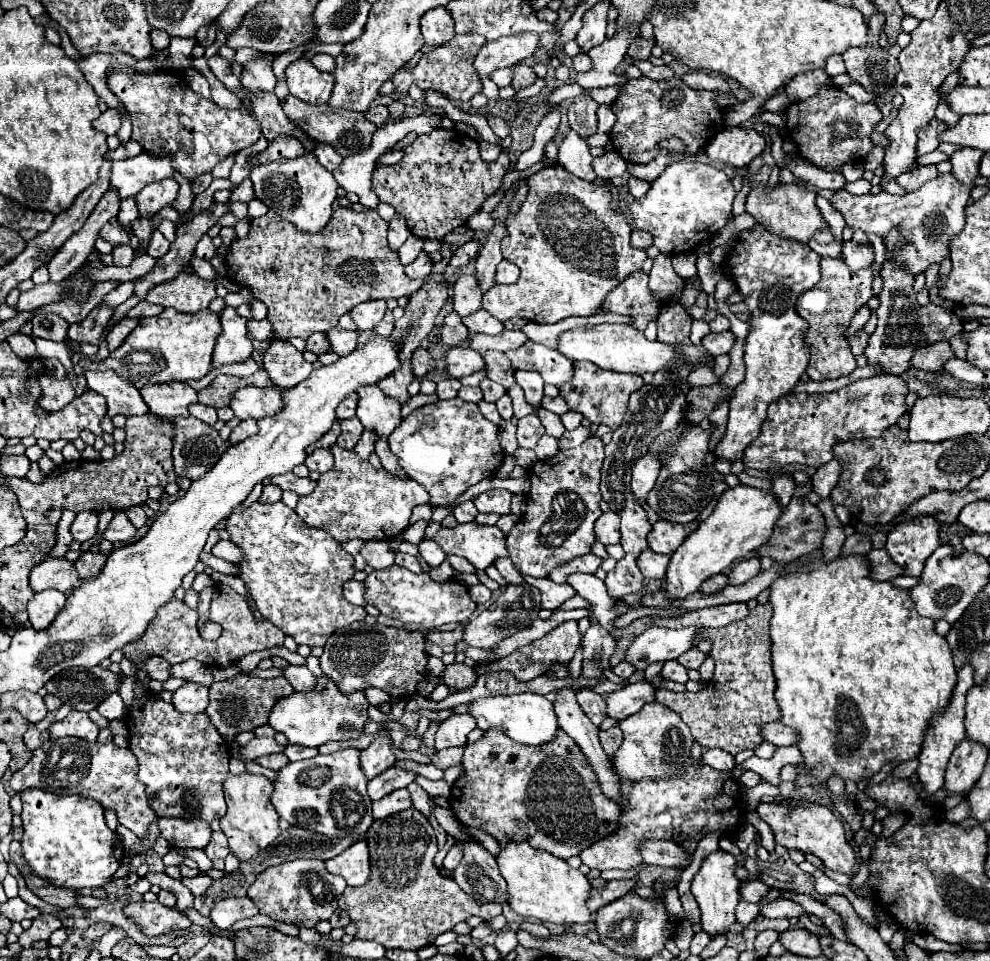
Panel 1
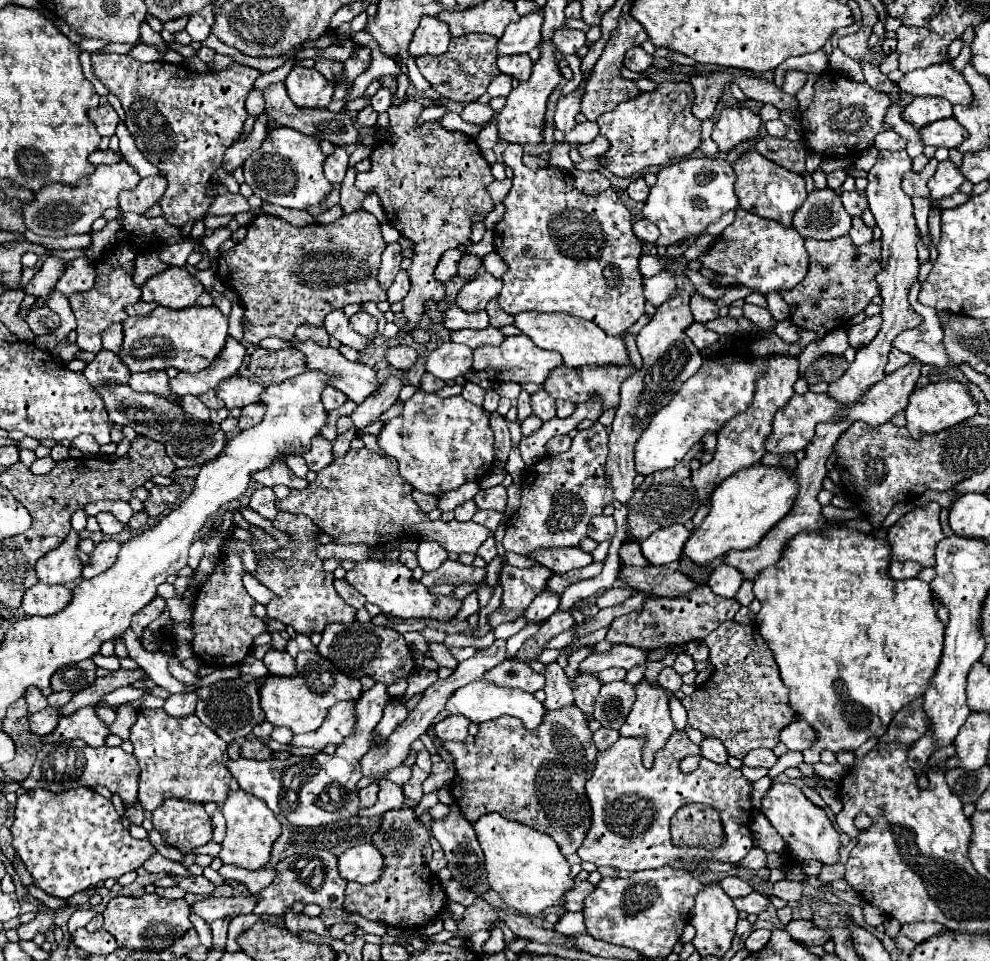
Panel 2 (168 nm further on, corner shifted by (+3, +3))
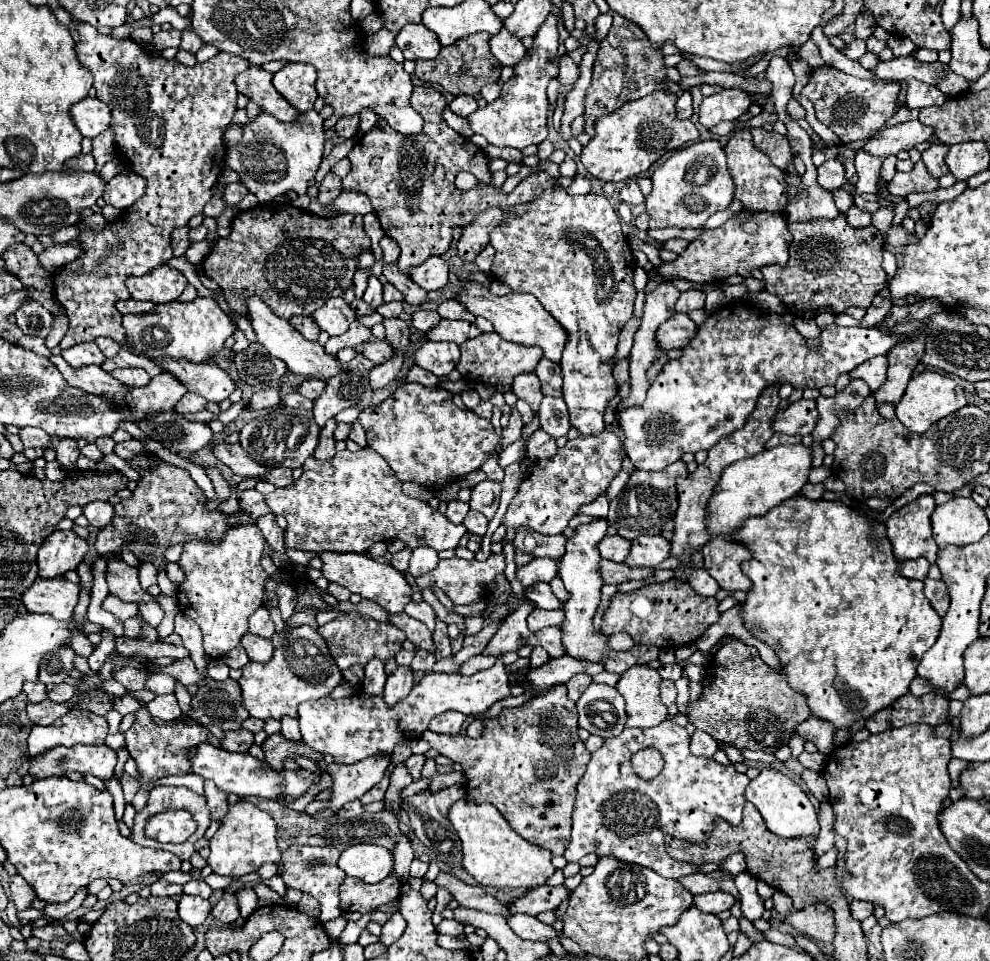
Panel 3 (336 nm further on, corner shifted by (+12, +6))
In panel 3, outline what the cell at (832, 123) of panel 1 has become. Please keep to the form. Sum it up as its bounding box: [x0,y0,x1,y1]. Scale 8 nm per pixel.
[801,66,901,144]

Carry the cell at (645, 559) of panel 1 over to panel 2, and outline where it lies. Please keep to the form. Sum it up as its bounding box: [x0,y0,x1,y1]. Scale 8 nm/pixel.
[620,541,648,567]

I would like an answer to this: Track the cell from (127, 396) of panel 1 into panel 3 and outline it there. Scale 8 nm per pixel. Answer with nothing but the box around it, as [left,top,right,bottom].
[61,342,105,368]

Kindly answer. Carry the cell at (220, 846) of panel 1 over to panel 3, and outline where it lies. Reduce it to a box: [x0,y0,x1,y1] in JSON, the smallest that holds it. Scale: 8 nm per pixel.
[205,780,227,822]

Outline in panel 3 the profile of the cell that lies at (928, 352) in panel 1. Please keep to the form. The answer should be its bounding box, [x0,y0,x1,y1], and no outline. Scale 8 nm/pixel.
[849,356,887,392]

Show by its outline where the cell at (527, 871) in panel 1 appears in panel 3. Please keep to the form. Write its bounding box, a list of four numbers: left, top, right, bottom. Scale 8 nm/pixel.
[449,798,555,890]

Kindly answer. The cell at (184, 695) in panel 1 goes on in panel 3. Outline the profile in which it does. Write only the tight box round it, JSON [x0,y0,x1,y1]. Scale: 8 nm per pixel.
[147,694,183,722]

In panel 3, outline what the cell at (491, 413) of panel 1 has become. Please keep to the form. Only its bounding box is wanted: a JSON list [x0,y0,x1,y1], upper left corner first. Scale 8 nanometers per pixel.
[481,454,503,482]

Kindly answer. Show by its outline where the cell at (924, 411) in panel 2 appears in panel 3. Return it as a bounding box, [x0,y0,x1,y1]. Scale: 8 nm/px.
[895,370,967,434]

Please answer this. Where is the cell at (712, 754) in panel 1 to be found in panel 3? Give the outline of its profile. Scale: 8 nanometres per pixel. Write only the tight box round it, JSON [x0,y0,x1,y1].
[691,730,719,758]

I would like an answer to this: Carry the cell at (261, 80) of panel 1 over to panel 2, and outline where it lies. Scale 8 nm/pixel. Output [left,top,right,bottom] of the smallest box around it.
[246,91,264,115]

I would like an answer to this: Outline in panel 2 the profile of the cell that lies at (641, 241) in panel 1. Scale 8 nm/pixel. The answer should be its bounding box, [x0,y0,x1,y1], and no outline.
[634,219,658,243]

